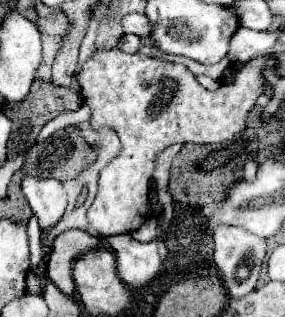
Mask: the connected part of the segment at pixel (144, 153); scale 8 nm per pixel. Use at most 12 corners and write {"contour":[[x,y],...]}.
{"contour":[[97,50],[79,74],[120,154],[87,210],[107,238],[151,216],[157,156],[227,142],[263,94],[257,60],[205,90],[181,64]]}

